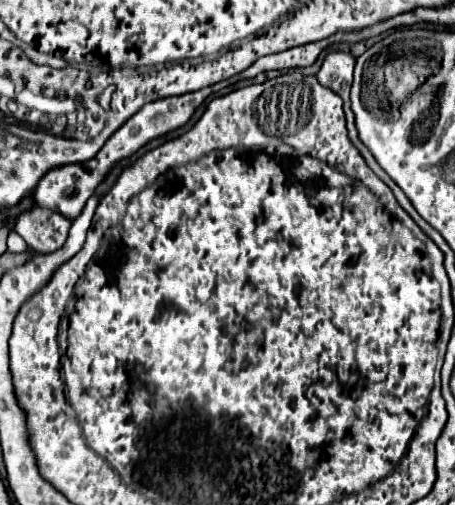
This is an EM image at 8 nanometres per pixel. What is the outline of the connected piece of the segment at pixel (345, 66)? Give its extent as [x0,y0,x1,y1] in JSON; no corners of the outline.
[317,52,361,148]

